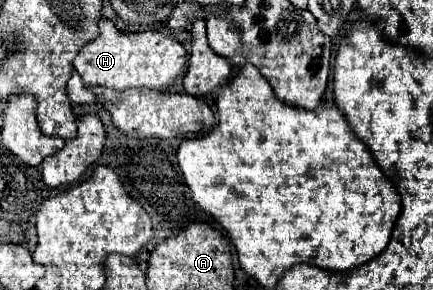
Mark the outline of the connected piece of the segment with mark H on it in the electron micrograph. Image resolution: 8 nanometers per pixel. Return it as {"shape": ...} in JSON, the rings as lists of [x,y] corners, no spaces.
{"shape":[[[100,21],[100,35],[86,43],[74,57],[74,67],[86,85],[102,85],[112,89],[148,87],[148,89],[168,89],[180,75],[186,63],[184,47],[166,33],[160,31],[140,31],[122,33],[112,23]]]}

